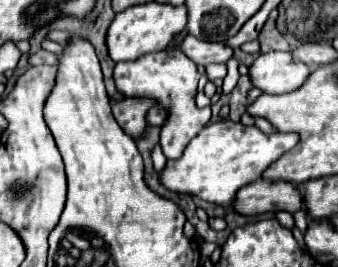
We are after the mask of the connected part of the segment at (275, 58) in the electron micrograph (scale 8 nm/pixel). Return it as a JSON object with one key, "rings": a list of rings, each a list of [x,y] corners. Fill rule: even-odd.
{"rings":[[[267,52],[259,54],[249,66],[249,78],[255,88],[265,94],[293,92],[309,76],[309,68],[299,60],[293,60],[291,52]]]}

